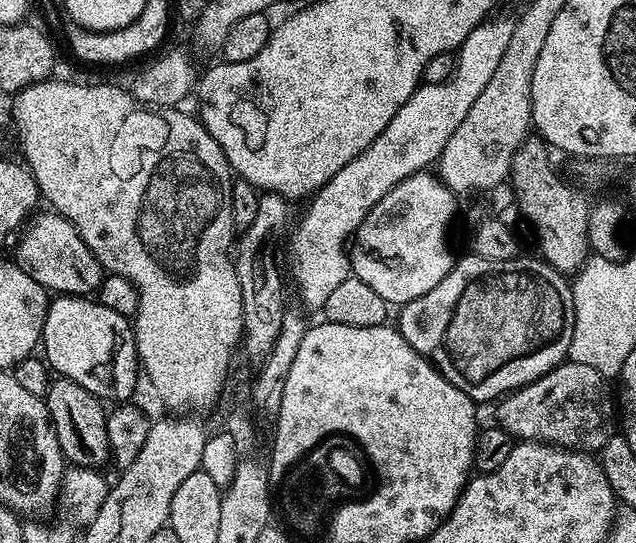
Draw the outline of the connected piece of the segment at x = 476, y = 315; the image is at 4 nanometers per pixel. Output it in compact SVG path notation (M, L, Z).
M466 253L463 259L461 256L455 262L454 268L447 273L444 281L440 281L440 285L436 285L436 289L428 289L428 293L424 293L424 297L416 297L411 303L405 304L401 311L402 316L399 317L398 323L396 322L396 327L401 331L404 341L408 341L408 345L412 345L412 349L416 349L416 353L420 353L425 359L430 360L449 383L456 385L456 389L460 389L469 399L475 401L494 398L497 400L499 397L505 397L511 391L517 391L519 387L544 377L549 371L558 367L570 354L570 342L574 328L574 293L567 276L538 257L535 259L519 257L512 261L484 261L484 257Z

